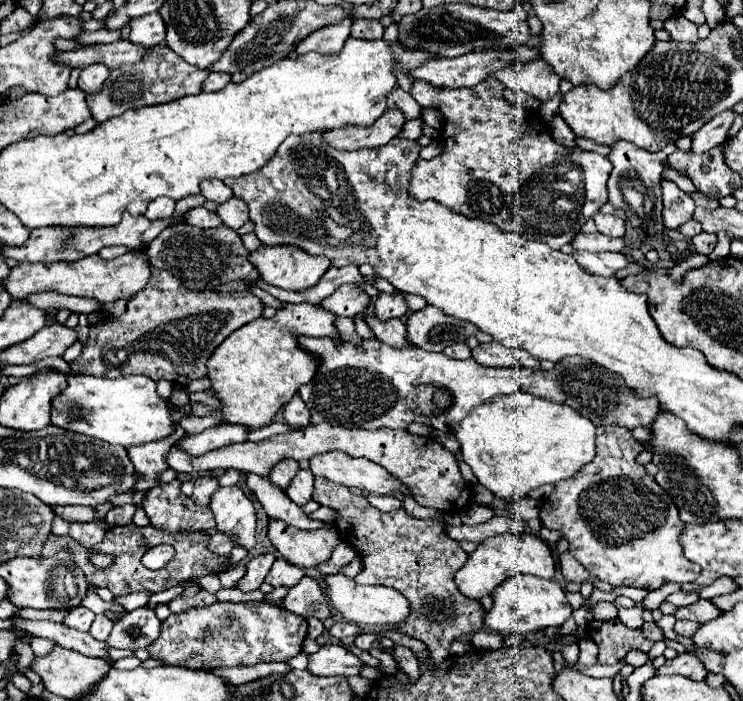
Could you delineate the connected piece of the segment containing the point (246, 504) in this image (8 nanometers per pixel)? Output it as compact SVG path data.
M218 487L210 509L216 517L216 529L224 535L234 537L236 545L252 551L256 545L256 511L252 501L244 495L242 489Z

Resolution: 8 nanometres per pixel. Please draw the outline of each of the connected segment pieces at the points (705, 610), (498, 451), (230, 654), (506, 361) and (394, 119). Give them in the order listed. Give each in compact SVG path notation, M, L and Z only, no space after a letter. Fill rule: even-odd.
M700 599L690 607L680 607L676 611L676 619L690 619L696 623L706 623L710 619L716 619L720 615L720 609L716 609L708 599Z
M530 393L488 399L472 409L456 429L456 439L480 485L496 497L522 497L544 483L576 475L596 455L596 427L568 405L558 405Z
M214 603L206 609L172 613L162 623L160 637L148 647L150 657L164 665L182 665L188 669L216 669L234 665L256 665L260 661L288 661L302 649L308 623L304 617L284 611L280 605L250 603Z
M496 341L478 345L472 349L472 357L484 367L512 367L522 365L528 369L540 369L540 361L524 353L524 349L510 349Z
M386 109L384 115L372 127L348 127L324 133L324 139L342 151L356 151L356 149L374 149L390 139L398 137L404 127L404 113L398 109Z

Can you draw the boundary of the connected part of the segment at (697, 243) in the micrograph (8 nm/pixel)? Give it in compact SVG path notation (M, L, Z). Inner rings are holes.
M700 233L700 235L692 237L694 251L696 251L696 253L702 253L702 255L710 255L710 253L712 253L712 249L714 249L714 243L716 243L716 235Z

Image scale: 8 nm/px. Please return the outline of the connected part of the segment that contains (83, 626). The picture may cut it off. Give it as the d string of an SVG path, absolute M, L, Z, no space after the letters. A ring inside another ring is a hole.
M78 605L78 607L74 607L66 617L64 617L64 625L68 625L68 627L72 627L72 629L80 629L80 631L88 631L90 629L90 625L92 625L92 621L94 621L94 613L90 611L90 609L86 609L86 607L82 607L82 605Z

